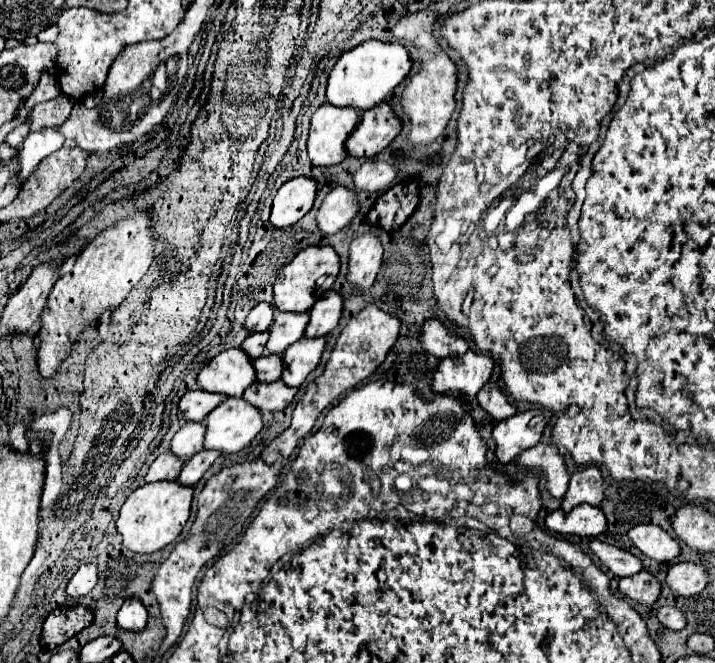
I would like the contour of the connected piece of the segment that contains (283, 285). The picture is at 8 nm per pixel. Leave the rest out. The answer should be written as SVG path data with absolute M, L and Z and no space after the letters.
M307 246L303 248L277 276L275 280L275 302L273 306L279 312L307 312L317 302L317 296L321 296L321 288L315 286L317 278L327 274L327 288L333 286L337 274L339 274L339 254L331 246Z

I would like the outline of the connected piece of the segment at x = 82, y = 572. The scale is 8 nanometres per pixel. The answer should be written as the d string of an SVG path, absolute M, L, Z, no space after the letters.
M93 562L83 564L83 566L75 572L75 576L71 578L71 582L69 582L69 586L67 586L67 594L69 594L73 600L85 596L85 594L97 584L97 576L99 576L97 564L93 564Z

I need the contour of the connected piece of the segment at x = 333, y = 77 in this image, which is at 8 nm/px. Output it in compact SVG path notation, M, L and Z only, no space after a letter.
M367 40L353 50L345 52L335 68L329 74L327 84L327 100L333 106L351 106L359 110L369 110L385 100L389 92L409 74L411 70L411 56L405 46L393 44L393 42L381 42L381 40Z

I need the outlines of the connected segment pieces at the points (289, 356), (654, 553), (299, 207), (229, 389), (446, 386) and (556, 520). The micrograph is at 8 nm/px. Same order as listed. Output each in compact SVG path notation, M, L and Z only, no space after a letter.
M301 338L295 344L291 344L283 358L285 358L285 370L283 370L283 382L287 386L301 386L305 378L319 366L321 354L325 350L325 338Z
M637 524L629 530L629 538L645 556L657 562L669 562L681 554L677 540L655 524Z
M299 176L285 182L273 200L271 224L277 228L297 224L311 208L317 196L317 180Z
M229 348L221 352L197 376L201 390L227 396L243 396L255 380L257 372L253 372L253 360L243 348Z
M469 350L463 356L445 358L441 360L435 378L433 390L435 392L461 392L465 396L475 396L481 386L493 374L493 358L477 354Z
M581 504L571 512L555 510L545 520L551 532L561 536L599 536L607 530L607 518L599 506Z

